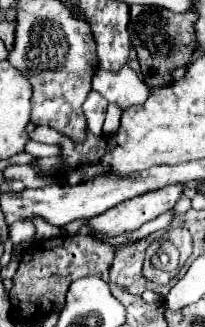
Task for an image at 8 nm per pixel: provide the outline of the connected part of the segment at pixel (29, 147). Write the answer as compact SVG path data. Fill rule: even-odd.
M32 139L27 142L24 151L34 157L50 157L60 155L59 146L38 143Z

